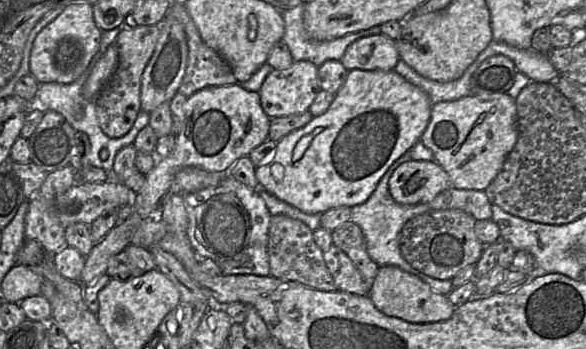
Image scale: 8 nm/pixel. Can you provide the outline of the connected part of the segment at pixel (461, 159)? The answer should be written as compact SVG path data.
M507 93L494 98L468 95L432 105L429 124L421 142L434 154L457 189L485 191L501 171L518 138L517 107Z

